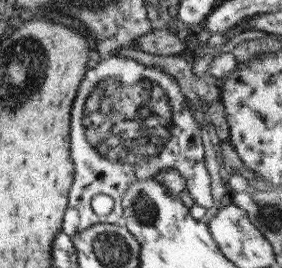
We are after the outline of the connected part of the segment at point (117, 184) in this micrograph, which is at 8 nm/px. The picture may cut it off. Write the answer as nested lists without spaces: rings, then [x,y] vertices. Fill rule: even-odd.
[[[111,55],[87,69],[71,105],[69,151],[73,179],[60,230],[71,236],[95,223],[120,223],[123,191],[133,180],[157,176],[163,169],[175,169],[185,179],[187,193],[195,205],[211,208],[210,177],[205,168],[199,129],[188,98],[161,67],[145,66],[131,58]],[[147,158],[153,160],[154,166],[147,171],[140,170],[139,163]],[[100,193],[113,200],[113,210],[101,221],[89,206],[93,195]]]

